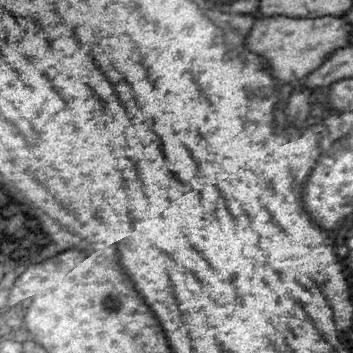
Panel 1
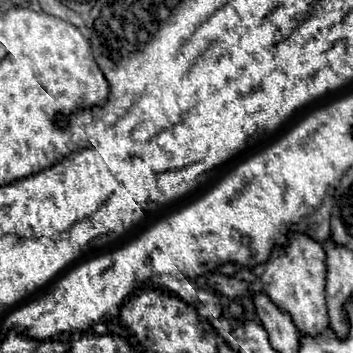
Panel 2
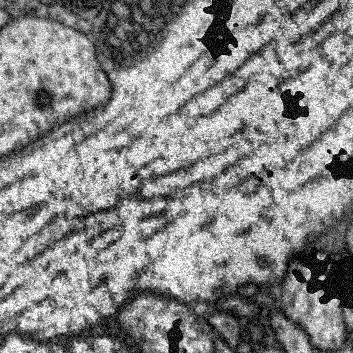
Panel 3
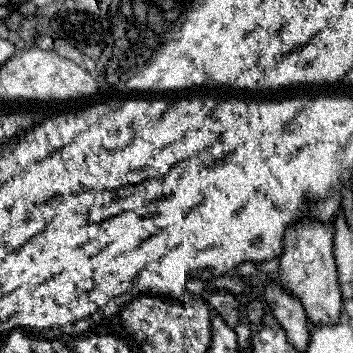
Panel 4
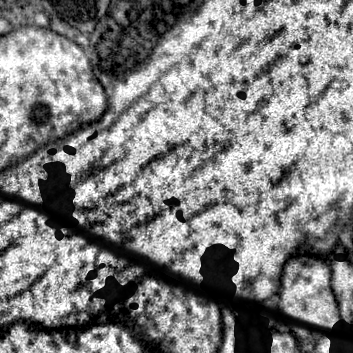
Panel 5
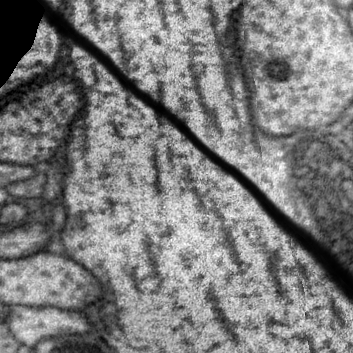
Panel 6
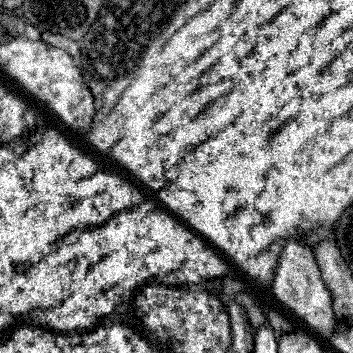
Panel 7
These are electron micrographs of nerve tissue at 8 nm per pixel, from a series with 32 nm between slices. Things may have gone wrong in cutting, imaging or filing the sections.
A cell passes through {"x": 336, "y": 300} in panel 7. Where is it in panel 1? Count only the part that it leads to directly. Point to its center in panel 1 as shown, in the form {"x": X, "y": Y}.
{"x": 281, "y": 0}

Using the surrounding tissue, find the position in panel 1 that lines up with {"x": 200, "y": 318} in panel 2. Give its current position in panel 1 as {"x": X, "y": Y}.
{"x": 331, "y": 150}

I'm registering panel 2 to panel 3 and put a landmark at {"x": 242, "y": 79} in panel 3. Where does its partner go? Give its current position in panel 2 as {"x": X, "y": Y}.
{"x": 244, "y": 86}

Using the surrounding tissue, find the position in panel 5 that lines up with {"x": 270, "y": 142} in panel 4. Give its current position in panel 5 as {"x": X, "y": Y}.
{"x": 269, "y": 189}

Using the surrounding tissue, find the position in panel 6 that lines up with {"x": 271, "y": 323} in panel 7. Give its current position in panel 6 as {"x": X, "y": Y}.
{"x": 8, "y": 207}

